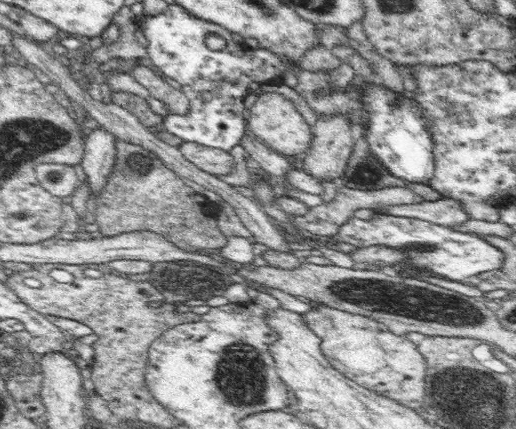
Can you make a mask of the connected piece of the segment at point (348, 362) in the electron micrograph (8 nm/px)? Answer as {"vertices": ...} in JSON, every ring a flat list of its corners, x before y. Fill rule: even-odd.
{"vertices":[[310,303,312,309,301,314,307,326,321,338,321,350,329,363,345,377,413,410,422,408,426,395,426,359,412,341,391,333,385,324,370,317,346,313]]}

